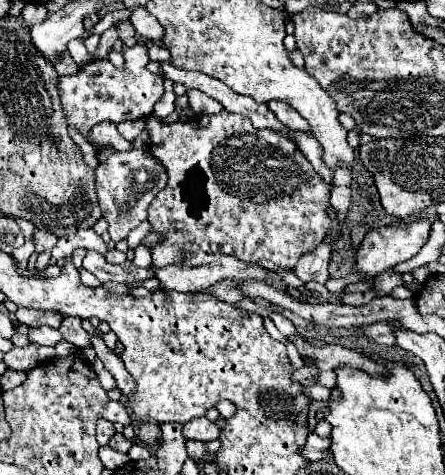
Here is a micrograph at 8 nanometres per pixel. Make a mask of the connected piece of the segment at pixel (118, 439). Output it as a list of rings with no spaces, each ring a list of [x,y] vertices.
[[[116,433],[116,435],[108,441],[108,445],[110,445],[112,449],[120,451],[120,453],[128,453],[128,451],[130,451],[130,447],[132,447],[132,443],[130,443],[128,439],[124,439],[124,435],[122,435],[122,433]]]

